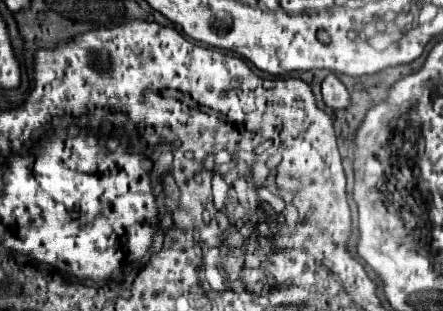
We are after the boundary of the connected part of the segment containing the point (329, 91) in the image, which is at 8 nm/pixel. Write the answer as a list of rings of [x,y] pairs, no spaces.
[[[328,74],[322,82],[322,96],[324,96],[324,102],[326,106],[330,108],[346,108],[350,98],[348,98],[348,90],[344,88],[344,84],[334,76],[334,74]]]

